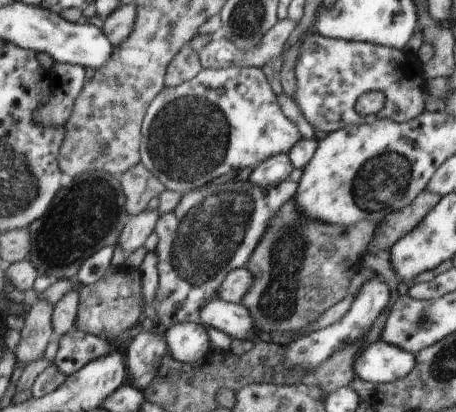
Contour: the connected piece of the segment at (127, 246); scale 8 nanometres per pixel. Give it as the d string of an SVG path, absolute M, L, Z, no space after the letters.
M144 209L142 213L131 216L130 221L123 226L118 242L126 256L145 245L148 236L154 232L159 217L158 209Z

